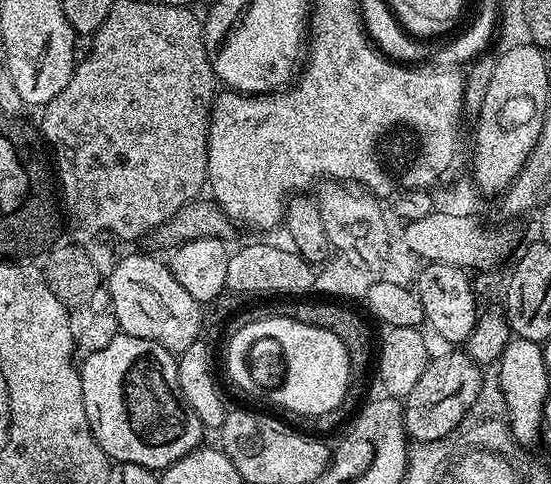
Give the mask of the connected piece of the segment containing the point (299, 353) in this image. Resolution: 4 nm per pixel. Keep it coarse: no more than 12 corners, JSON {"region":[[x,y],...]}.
{"region":[[266,316],[230,335],[275,334],[291,358],[279,408],[337,409],[351,385],[345,344],[325,328]]}

